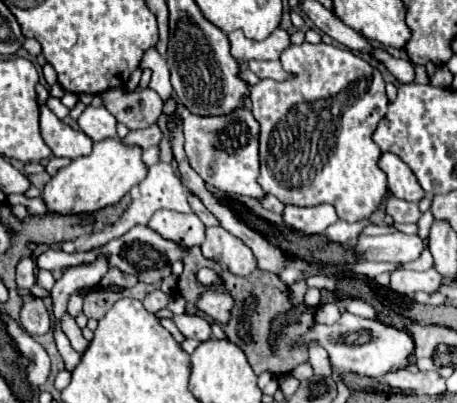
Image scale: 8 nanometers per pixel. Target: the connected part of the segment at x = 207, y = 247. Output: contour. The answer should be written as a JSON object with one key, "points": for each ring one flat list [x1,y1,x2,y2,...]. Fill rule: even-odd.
{"points":[[208,227,200,249,206,259,220,263,234,275,246,277,258,269,252,249,222,227]]}

